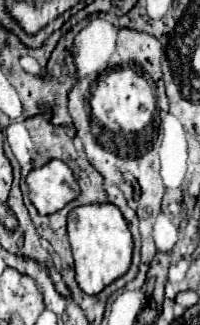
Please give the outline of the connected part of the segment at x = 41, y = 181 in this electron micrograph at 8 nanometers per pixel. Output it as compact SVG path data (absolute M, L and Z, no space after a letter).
M53 160L33 170L27 176L27 186L29 198L41 216L55 214L79 198L79 184L71 168L61 160Z

